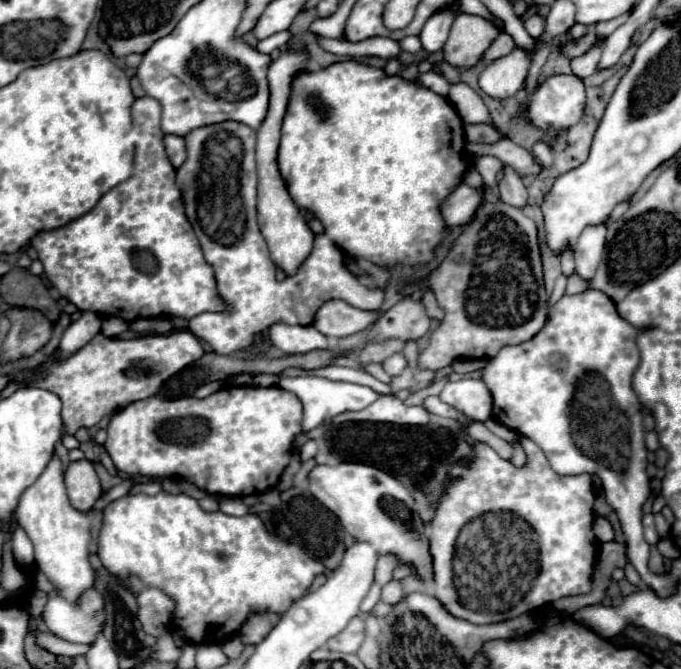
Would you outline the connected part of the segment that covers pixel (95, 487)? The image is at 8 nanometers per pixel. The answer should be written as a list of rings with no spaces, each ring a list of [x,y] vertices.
[[[88,459],[70,463],[64,473],[64,483],[66,483],[68,499],[72,507],[78,511],[90,511],[96,499],[102,495],[100,479],[94,471],[94,465]]]

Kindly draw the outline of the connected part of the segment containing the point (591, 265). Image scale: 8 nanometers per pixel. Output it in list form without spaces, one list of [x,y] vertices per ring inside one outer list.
[[[592,225],[586,227],[574,247],[574,259],[576,259],[576,273],[582,279],[592,279],[596,273],[596,267],[602,259],[604,243],[606,243],[606,225]]]

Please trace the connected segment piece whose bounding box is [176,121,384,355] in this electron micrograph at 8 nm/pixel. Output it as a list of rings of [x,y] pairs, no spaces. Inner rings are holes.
[[[222,121],[206,127],[198,127],[184,135],[186,141],[186,161],[176,171],[176,183],[182,191],[182,199],[186,205],[186,217],[194,227],[194,233],[200,241],[200,247],[204,251],[206,261],[214,267],[216,283],[222,299],[228,305],[228,311],[224,313],[204,313],[196,315],[190,321],[190,331],[206,341],[214,353],[218,355],[230,355],[238,349],[250,347],[256,333],[262,333],[266,327],[274,323],[286,323],[286,325],[310,325],[314,321],[316,311],[322,307],[322,303],[330,299],[342,299],[350,303],[356,309],[362,311],[376,311],[380,309],[384,301],[382,289],[368,289],[358,283],[358,279],[344,267],[342,263],[342,251],[328,239],[328,235],[318,235],[314,241],[314,249],[308,255],[308,259],[302,263],[298,273],[294,277],[286,277],[284,281],[276,281],[276,265],[272,263],[268,255],[268,247],[264,243],[264,237],[260,235],[258,223],[256,223],[256,163],[254,163],[254,143],[256,143],[256,131],[244,123],[238,121]]]

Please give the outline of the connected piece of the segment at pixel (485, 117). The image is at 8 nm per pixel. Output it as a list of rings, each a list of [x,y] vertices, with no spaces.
[[[452,83],[448,91],[448,99],[458,109],[464,123],[482,123],[484,121],[486,125],[496,127],[482,97],[474,93],[466,83]]]

